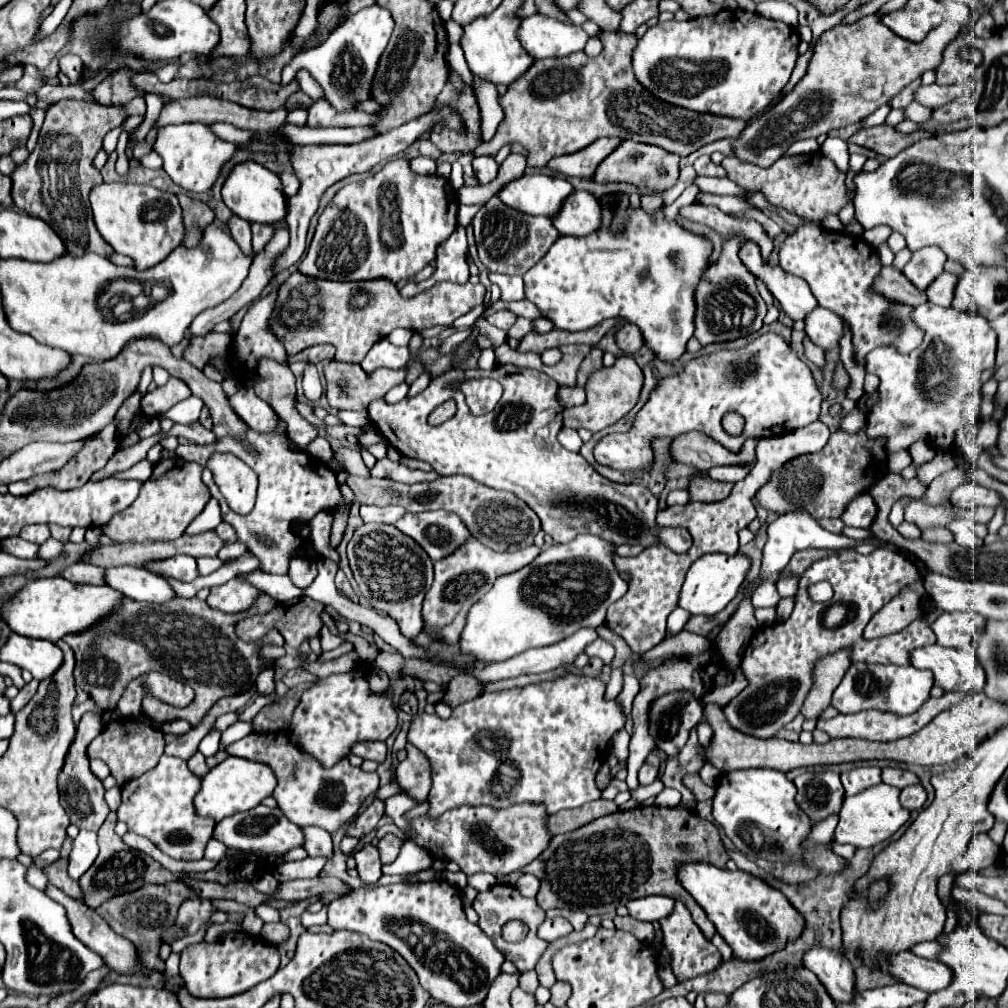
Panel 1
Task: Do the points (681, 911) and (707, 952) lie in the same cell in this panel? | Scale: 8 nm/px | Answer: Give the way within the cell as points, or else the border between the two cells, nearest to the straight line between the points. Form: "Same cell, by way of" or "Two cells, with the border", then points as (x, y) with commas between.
Same cell, by way of (695, 931)

